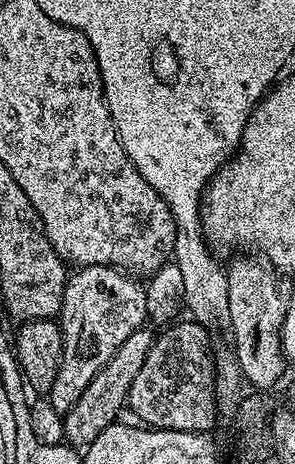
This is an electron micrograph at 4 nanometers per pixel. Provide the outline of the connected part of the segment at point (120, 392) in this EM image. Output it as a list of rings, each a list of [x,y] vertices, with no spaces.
[[[143,327],[132,331],[132,335],[128,335],[128,339],[124,339],[124,343],[120,343],[116,355],[112,355],[112,359],[108,359],[108,363],[96,374],[92,383],[88,383],[88,387],[84,387],[80,399],[76,399],[76,407],[72,407],[72,411],[68,411],[63,416],[66,441],[71,446],[90,445],[92,439],[96,439],[96,435],[100,435],[100,431],[104,431],[104,427],[113,425],[119,420],[118,412],[127,408],[132,383],[136,379],[136,375],[140,375],[140,367],[144,367],[144,359],[150,348],[154,346],[155,334],[149,333],[148,330],[149,328]]]

